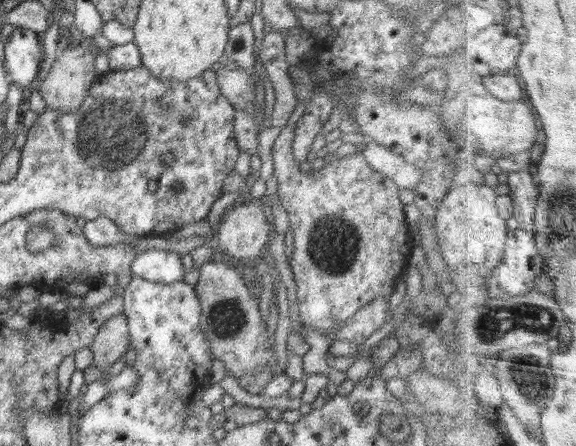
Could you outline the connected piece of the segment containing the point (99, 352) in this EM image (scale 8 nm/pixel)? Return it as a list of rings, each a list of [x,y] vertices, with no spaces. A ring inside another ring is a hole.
[[[120,314],[108,318],[100,326],[89,349],[94,356],[91,364],[107,376],[111,365],[130,349],[127,317]]]

